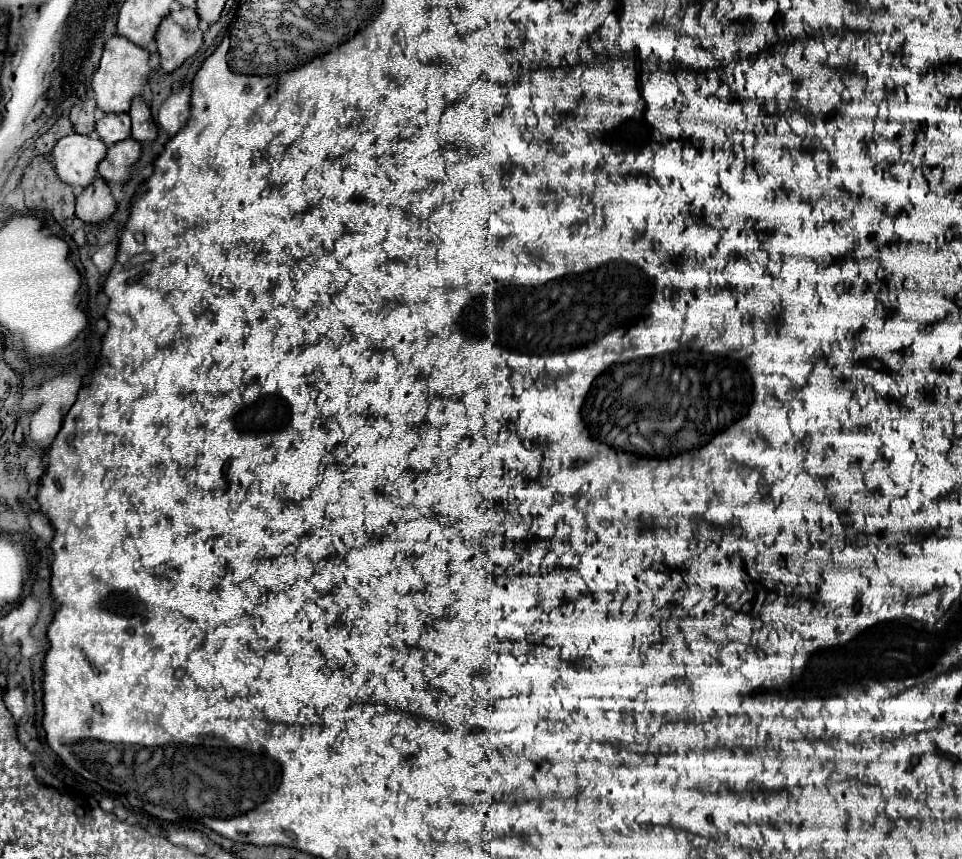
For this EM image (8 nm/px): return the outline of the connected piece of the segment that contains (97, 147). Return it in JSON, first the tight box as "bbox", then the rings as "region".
{"bbox":[55,133,107,189],"region":[[[73,133],[55,143],[55,171],[65,183],[85,189],[95,181],[97,167],[105,155],[107,145],[97,135]]]}

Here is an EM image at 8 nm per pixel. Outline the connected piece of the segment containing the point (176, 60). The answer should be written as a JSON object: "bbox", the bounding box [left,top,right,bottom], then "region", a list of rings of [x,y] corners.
{"bbox":[157,9,203,73],"region":[[[191,9],[171,11],[159,27],[157,47],[161,55],[163,71],[171,73],[193,57],[203,45],[203,31],[199,29],[199,15]]]}

